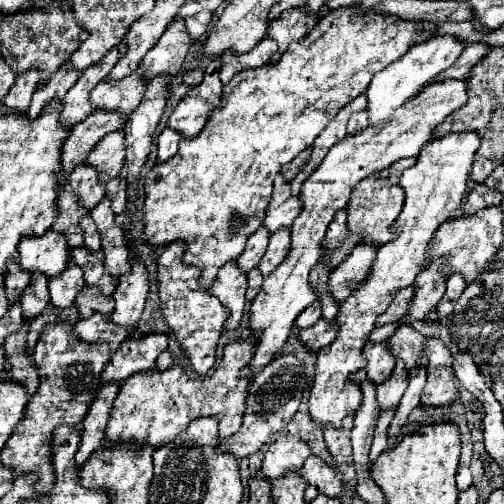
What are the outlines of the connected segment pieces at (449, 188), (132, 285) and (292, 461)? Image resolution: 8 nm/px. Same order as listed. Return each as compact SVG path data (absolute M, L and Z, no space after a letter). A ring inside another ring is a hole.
M474 131L448 133L446 137L426 143L418 155L416 165L402 173L400 187L406 193L406 203L394 223L398 237L378 247L368 277L358 283L358 287L344 303L338 305L336 339L332 341L330 347L318 353L314 383L310 387L310 397L308 397L308 411L316 425L320 427L332 425L334 429L340 429L342 419L358 411L362 393L358 385L348 381L348 377L358 369L362 369L362 365L366 363L362 361L362 347L366 343L366 337L374 329L376 317L384 313L388 303L392 301L392 293L396 289L410 287L416 275L422 271L422 265L426 261L426 245L430 237L436 233L436 229L442 223L446 223L458 213L478 147L480 147L480 135Z
M132 259L130 273L122 277L122 281L118 281L118 287L112 295L116 301L116 309L110 315L110 321L126 329L136 329L144 311L146 295L148 295L148 271L144 269L144 265Z
M278 437L264 453L262 475L270 483L274 483L286 473L290 471L296 473L298 469L302 469L302 463L306 461L308 455L310 455L310 447L298 441L298 437Z

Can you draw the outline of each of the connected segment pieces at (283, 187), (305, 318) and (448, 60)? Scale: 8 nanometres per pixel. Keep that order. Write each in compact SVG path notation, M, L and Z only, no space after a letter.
M278 173L274 179L274 191L272 191L270 205L262 219L262 227L266 227L268 233L288 229L292 225L292 221L298 217L300 209L302 207L300 207L298 197L292 197L292 193L290 193L290 183L284 181L282 175Z
M314 301L312 305L308 305L308 307L296 317L294 325L296 325L298 329L306 329L306 327L314 325L314 321L318 321L320 317L322 317L322 307L318 305L318 301Z
M446 35L430 37L424 43L412 45L398 61L390 63L386 69L376 73L366 91L366 97L368 97L366 111L370 115L370 125L380 125L380 121L388 121L390 115L398 107L408 103L422 89L422 85L426 81L432 81L436 77L436 73L440 73L442 69L448 69L458 59L458 53L462 53L462 49L464 49L464 45L454 41L454 37L446 37Z

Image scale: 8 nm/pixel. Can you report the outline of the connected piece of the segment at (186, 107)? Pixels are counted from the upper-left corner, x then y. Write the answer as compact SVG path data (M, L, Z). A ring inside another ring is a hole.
M218 59L210 61L204 71L204 81L190 87L188 95L176 105L168 119L168 127L178 131L182 137L196 137L202 131L208 115L218 107L222 97L222 83L218 79Z

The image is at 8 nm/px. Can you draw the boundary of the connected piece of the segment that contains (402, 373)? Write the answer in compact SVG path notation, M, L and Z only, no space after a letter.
M398 361L396 367L394 367L394 371L392 371L392 375L390 375L390 379L384 385L376 387L376 399L378 399L380 409L382 411L394 409L398 405L398 401L402 399L406 385L408 385L408 371Z

